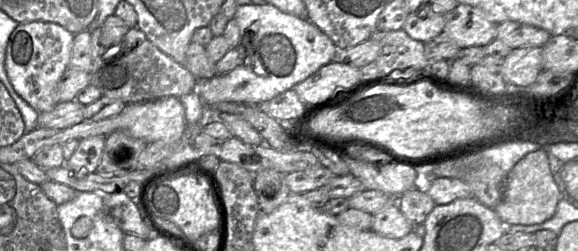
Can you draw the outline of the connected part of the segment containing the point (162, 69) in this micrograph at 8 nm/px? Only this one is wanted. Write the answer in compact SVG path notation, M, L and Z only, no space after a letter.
M101 26L91 34L93 67L91 83L96 86L102 96L123 101L126 104L151 101L163 97L181 97L196 89L197 78L182 64L162 52L154 45L137 26L131 27L118 45L105 47L101 45Z

